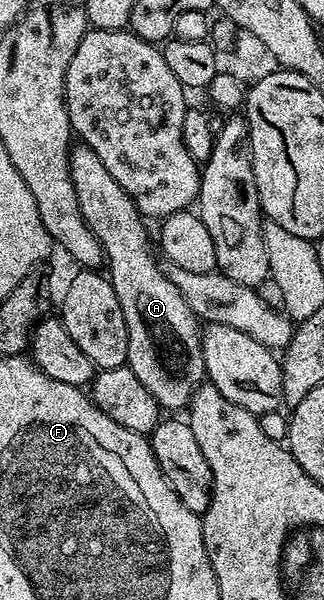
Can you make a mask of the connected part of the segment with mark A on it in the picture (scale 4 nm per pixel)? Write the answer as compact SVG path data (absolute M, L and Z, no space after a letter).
M82 141L77 142L68 152L68 172L74 185L74 193L78 193L78 206L82 209L82 217L86 225L90 225L94 237L98 237L98 241L104 247L106 274L112 280L112 288L114 293L118 293L118 301L126 317L128 330L126 366L134 373L134 377L138 377L138 381L142 381L142 385L146 385L146 389L150 389L150 393L154 393L161 408L168 410L169 407L172 410L169 412L179 412L176 411L179 407L180 410L187 408L192 400L192 394L206 379L200 340L201 320L196 318L182 293L174 289L174 281L166 277L163 266L159 262L156 264L156 259L152 256L152 247L148 244L148 231L144 228L145 216L136 208L126 189L122 189L122 185L118 185L118 181L110 177L110 172L106 170L106 165L102 165L98 153Z

